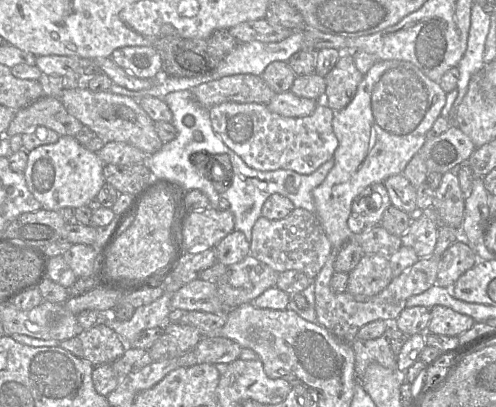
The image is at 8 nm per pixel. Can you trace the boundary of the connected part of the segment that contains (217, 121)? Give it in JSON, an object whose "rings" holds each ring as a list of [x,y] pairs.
{"rings":[[[226,102],[209,109],[212,128],[217,136],[251,168],[260,171],[290,169],[303,175],[311,174],[332,159],[338,146],[333,131],[334,111],[324,102],[306,117],[284,117],[271,112],[266,104]]]}

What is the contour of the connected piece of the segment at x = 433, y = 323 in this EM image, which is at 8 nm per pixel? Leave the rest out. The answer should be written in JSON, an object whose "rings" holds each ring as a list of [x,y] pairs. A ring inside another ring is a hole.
{"rings":[[[433,306],[430,313],[431,317],[427,332],[433,334],[458,337],[468,331],[475,323],[472,317],[445,306]]]}

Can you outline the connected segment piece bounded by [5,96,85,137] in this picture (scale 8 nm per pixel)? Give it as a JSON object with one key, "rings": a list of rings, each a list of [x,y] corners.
{"rings":[[[42,96],[15,111],[5,133],[7,137],[33,131],[38,126],[54,130],[60,136],[77,135],[85,126],[64,107],[59,97]]]}

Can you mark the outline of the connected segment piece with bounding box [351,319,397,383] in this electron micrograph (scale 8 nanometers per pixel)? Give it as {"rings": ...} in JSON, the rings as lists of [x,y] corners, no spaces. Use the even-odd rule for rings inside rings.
{"rings":[[[396,319],[385,321],[385,332],[379,338],[371,340],[355,339],[351,344],[355,355],[355,383],[361,383],[367,366],[373,362],[389,370],[397,369],[396,356],[390,348],[392,334],[397,329]]]}

